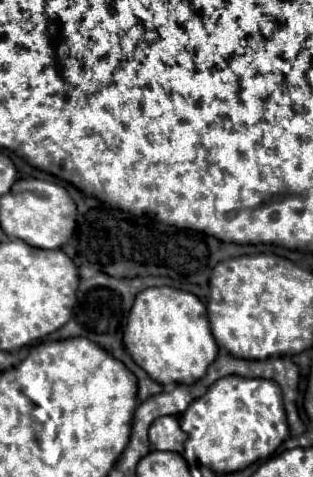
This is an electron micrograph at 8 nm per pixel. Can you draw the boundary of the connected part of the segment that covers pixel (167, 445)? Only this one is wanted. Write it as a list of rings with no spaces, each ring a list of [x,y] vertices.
[[[172,415],[158,417],[150,425],[150,443],[160,451],[184,451],[184,431],[178,425],[178,419]]]

